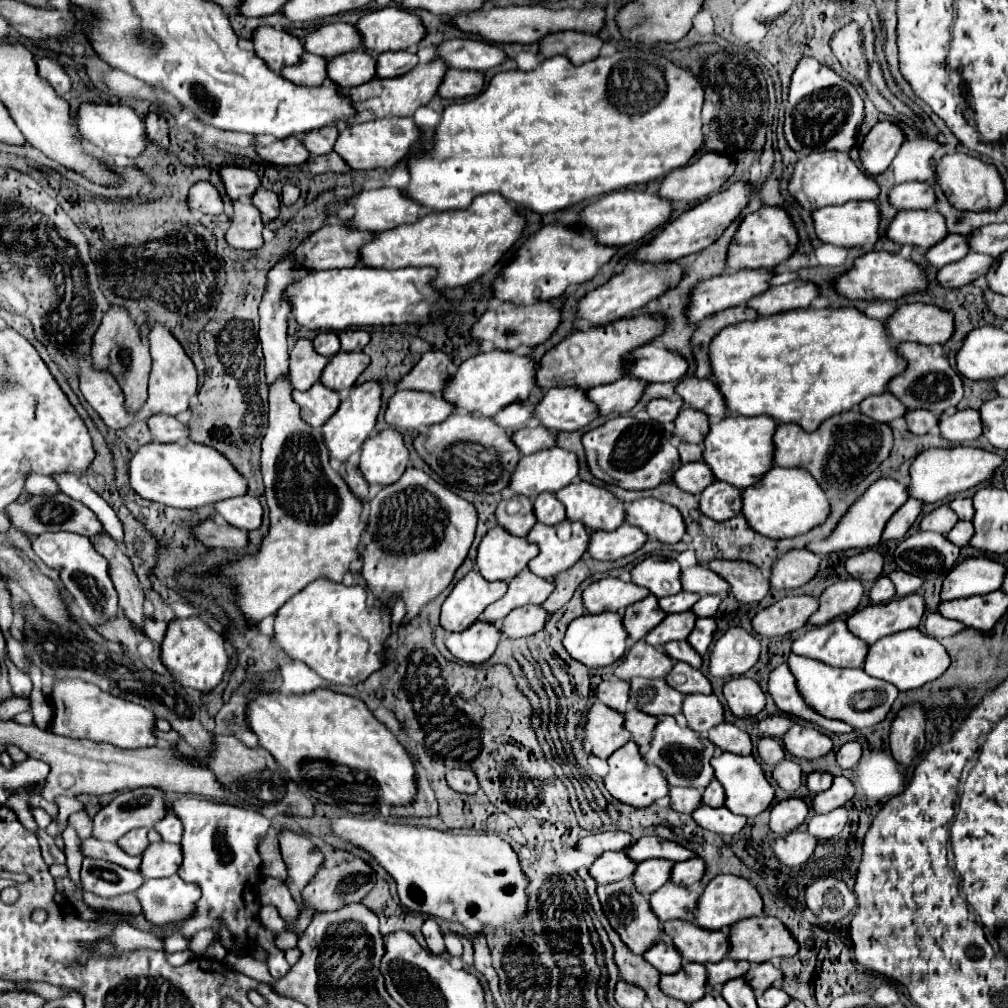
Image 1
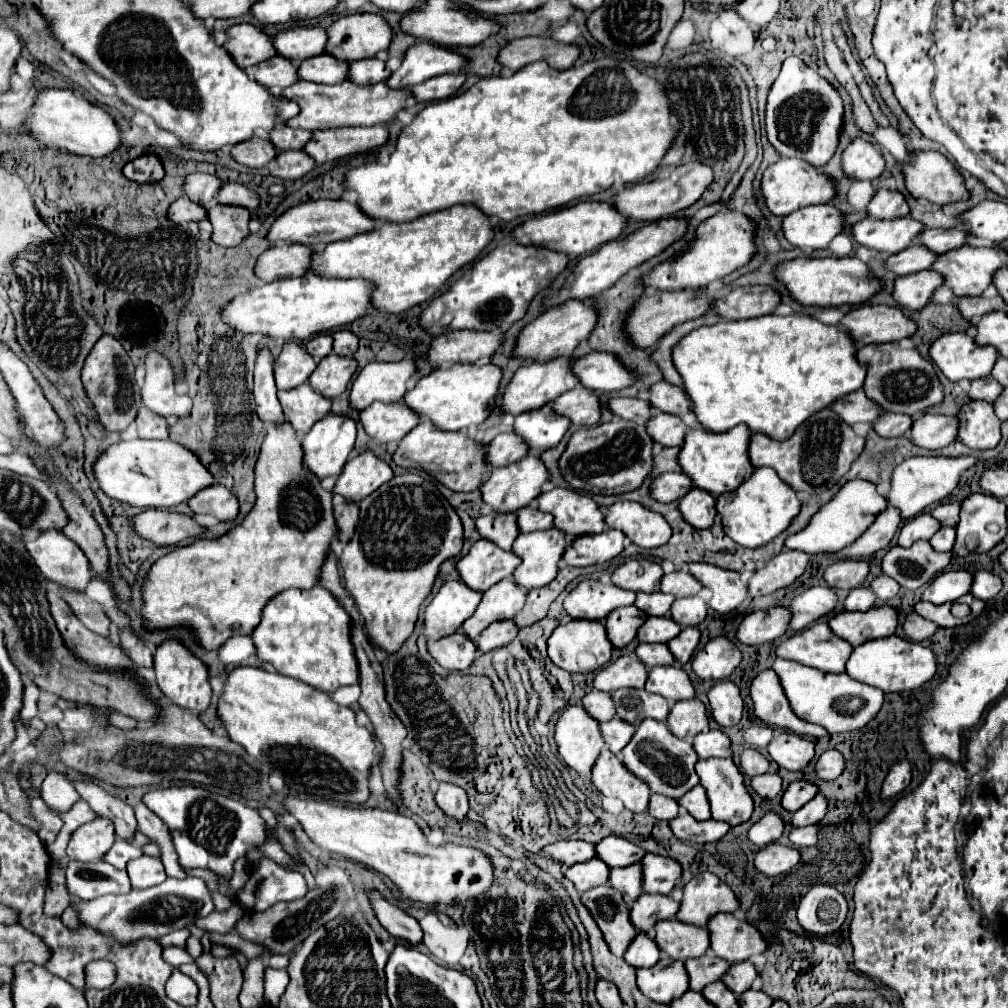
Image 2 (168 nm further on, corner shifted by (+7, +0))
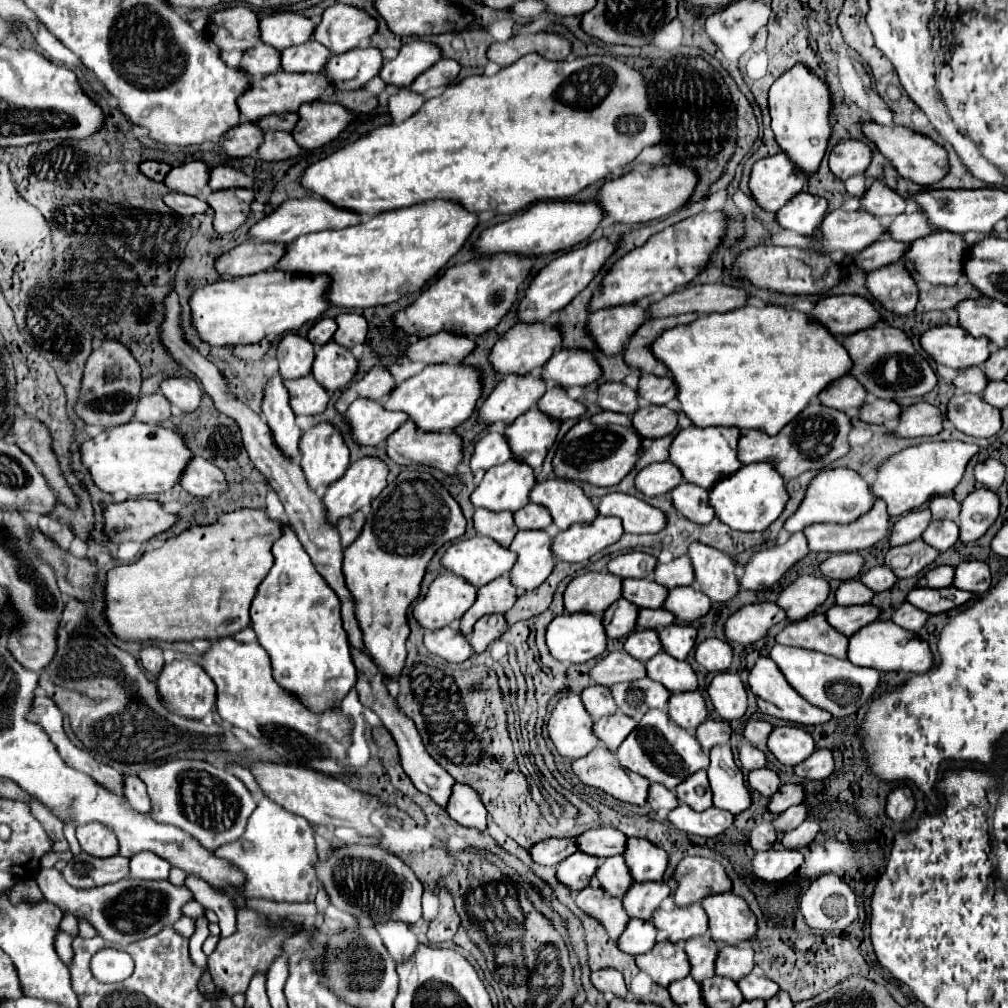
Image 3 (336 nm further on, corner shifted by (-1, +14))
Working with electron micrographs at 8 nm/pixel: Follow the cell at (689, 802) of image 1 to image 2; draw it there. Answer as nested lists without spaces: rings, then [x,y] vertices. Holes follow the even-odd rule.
[[[651,794],[649,814],[657,820],[673,820],[679,814],[679,802],[663,794]]]

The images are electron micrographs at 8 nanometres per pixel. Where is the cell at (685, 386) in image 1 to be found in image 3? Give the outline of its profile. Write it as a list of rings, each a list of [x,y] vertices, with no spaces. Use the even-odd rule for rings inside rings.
[[[641,374],[637,394],[639,394],[639,398],[647,400],[649,404],[665,406],[669,400],[673,400],[675,390],[673,390],[673,382],[669,382],[669,378],[657,378],[651,374]]]

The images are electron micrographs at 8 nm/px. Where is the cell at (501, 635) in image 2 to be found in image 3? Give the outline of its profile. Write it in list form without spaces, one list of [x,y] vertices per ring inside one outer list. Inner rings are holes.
[[[493,614],[493,616],[479,618],[479,622],[473,626],[473,632],[471,632],[471,638],[469,638],[469,644],[471,644],[473,652],[483,652],[505,630],[507,630],[507,624],[505,624],[503,614]]]

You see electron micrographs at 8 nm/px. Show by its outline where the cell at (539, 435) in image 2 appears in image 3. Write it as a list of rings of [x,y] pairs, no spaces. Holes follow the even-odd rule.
[[[529,410],[505,430],[505,440],[515,460],[529,464],[533,470],[541,468],[547,450],[553,446],[559,422],[545,418],[539,410]]]

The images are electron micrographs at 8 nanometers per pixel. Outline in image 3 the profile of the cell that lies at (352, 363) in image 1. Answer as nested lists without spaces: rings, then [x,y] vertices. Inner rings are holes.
[[[331,340],[317,350],[311,374],[327,392],[335,392],[345,388],[355,372],[357,360],[353,358],[351,350],[337,346],[337,342]]]

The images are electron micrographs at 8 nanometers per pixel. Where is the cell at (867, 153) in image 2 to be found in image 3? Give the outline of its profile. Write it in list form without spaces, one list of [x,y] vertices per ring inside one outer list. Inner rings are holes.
[[[845,140],[831,148],[829,168],[839,180],[861,174],[871,164],[871,150],[861,140]]]

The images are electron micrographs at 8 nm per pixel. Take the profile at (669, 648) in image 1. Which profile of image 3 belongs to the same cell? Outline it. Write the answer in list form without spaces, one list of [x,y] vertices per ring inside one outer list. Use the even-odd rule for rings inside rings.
[[[641,630],[641,632],[629,634],[627,640],[625,640],[625,644],[623,644],[623,648],[625,648],[627,654],[631,654],[633,658],[637,658],[639,662],[647,662],[657,652],[661,652],[661,642],[657,638],[657,632],[653,632],[653,630]]]

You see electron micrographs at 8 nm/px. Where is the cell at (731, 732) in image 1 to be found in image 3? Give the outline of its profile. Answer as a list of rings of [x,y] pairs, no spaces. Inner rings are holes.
[[[705,720],[697,728],[695,738],[699,740],[699,744],[701,744],[703,750],[711,750],[713,746],[729,742],[729,738],[731,738],[731,726],[727,722],[723,722],[723,720]]]

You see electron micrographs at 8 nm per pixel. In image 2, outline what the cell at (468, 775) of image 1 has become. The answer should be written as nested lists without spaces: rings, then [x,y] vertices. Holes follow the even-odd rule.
[[[441,782],[439,784],[439,790],[435,794],[435,802],[441,804],[443,812],[449,818],[455,818],[455,820],[463,820],[469,812],[467,792],[463,788],[459,788],[457,784],[451,784],[451,782]]]

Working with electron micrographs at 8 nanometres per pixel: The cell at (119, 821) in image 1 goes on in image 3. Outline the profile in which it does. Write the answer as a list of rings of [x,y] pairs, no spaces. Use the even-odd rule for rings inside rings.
[[[97,822],[89,826],[79,826],[77,840],[81,844],[81,850],[91,856],[109,858],[119,854],[119,844],[117,838],[113,838],[113,832],[105,830],[105,826],[97,826]]]

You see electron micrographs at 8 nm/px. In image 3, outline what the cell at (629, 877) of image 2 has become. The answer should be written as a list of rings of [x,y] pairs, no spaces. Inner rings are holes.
[[[609,856],[595,870],[593,882],[605,888],[605,892],[611,896],[623,898],[625,890],[629,890],[633,884],[633,878],[629,878],[629,870],[625,870],[625,860],[621,856]]]

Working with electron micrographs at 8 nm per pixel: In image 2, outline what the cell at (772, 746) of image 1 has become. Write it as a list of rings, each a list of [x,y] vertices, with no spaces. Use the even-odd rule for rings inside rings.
[[[745,748],[741,754],[741,770],[749,776],[765,774],[769,770],[769,758],[763,756],[757,748]]]

